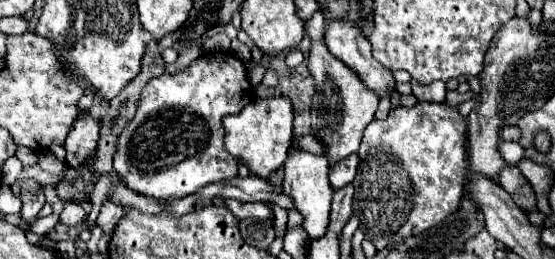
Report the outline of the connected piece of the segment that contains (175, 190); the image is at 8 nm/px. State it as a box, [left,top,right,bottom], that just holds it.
[113,56,255,200]

